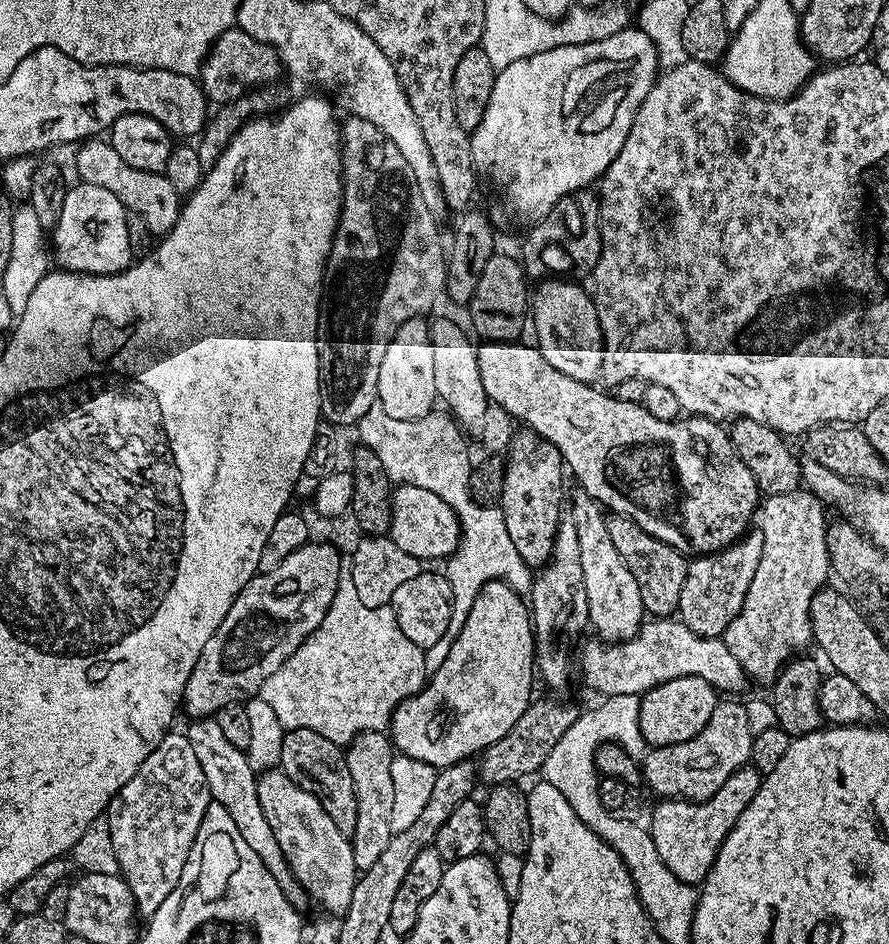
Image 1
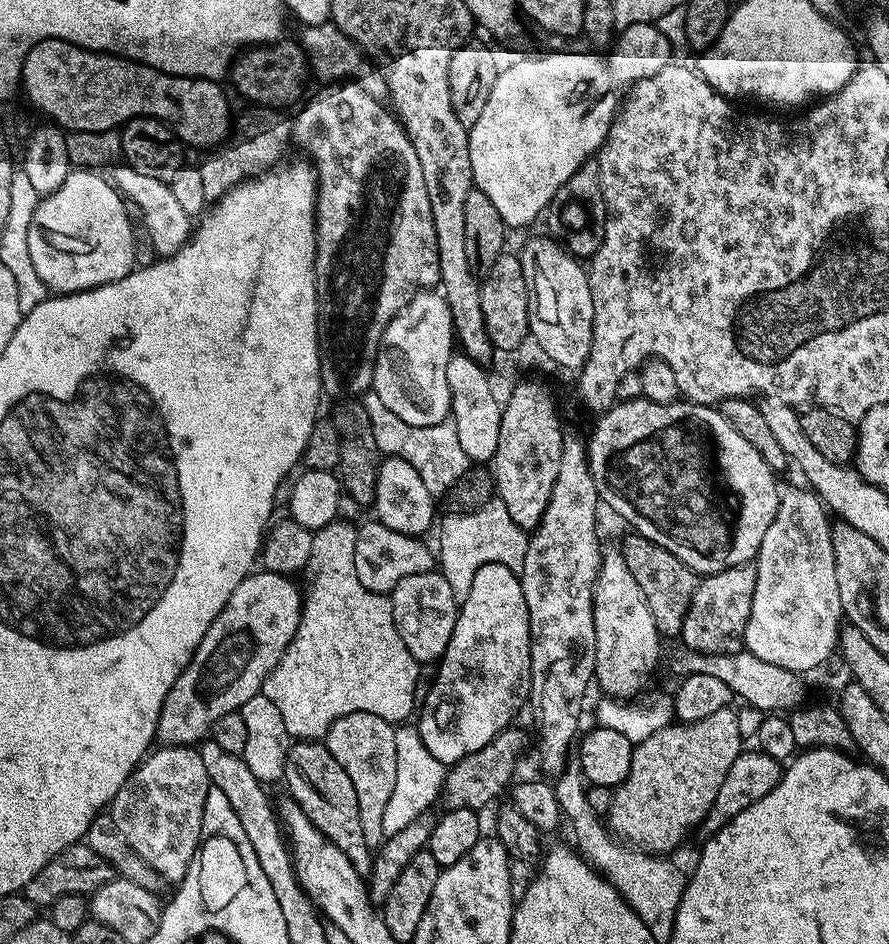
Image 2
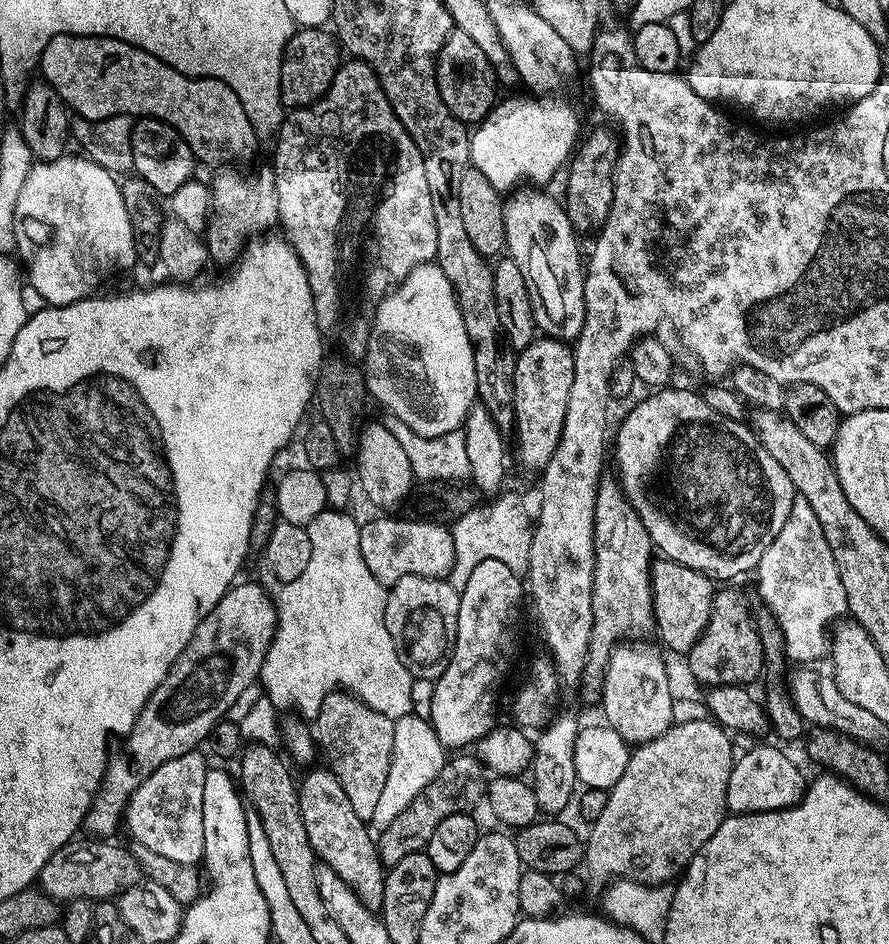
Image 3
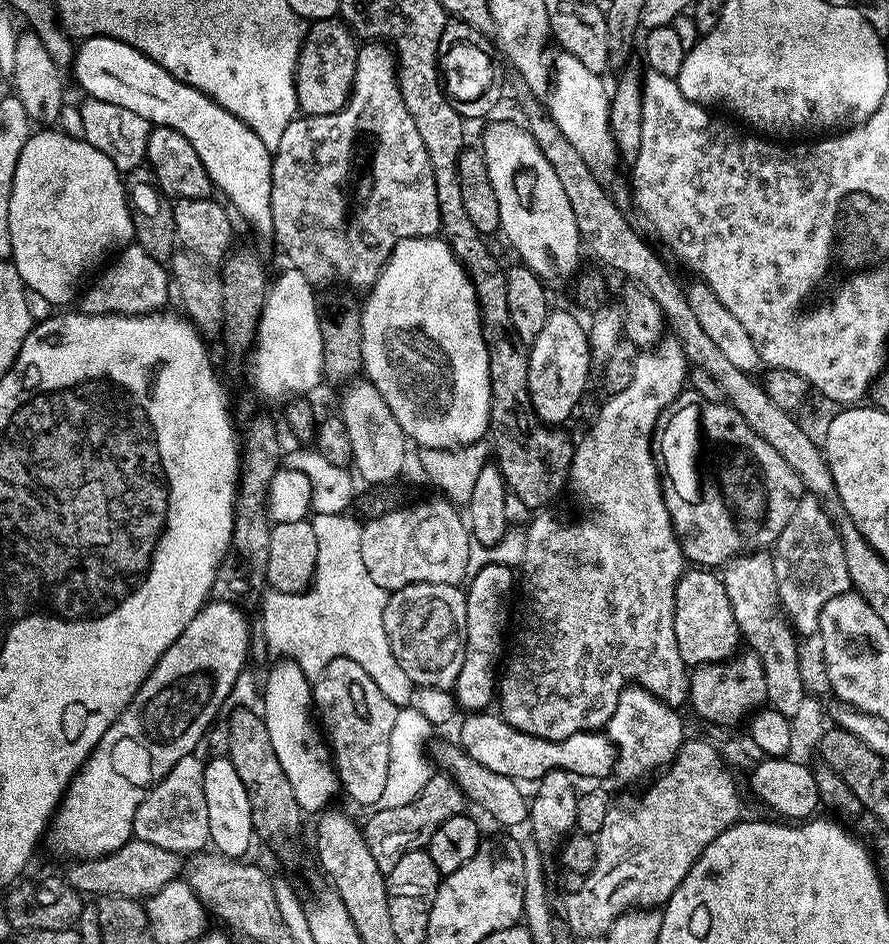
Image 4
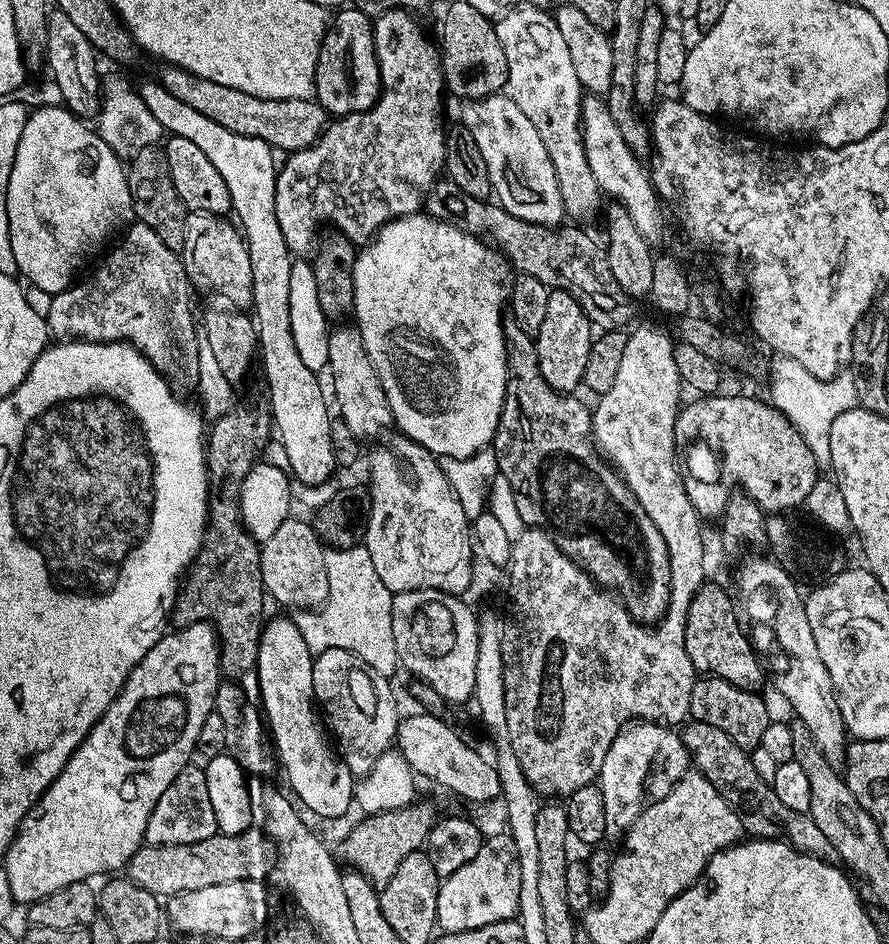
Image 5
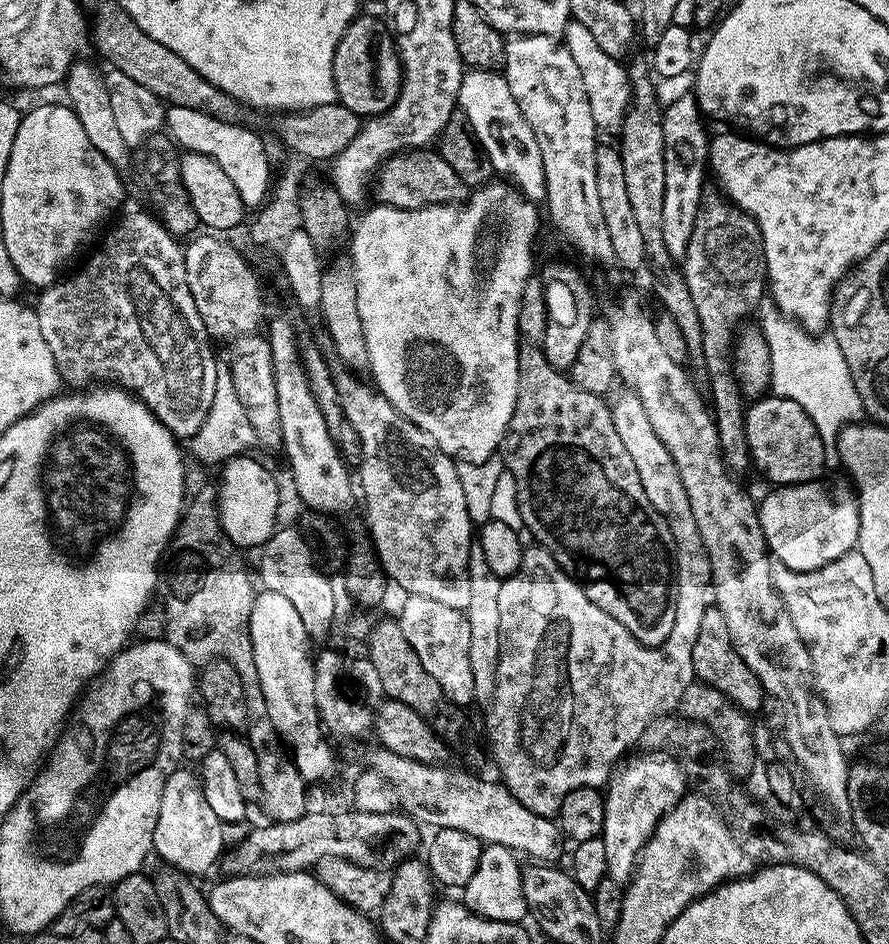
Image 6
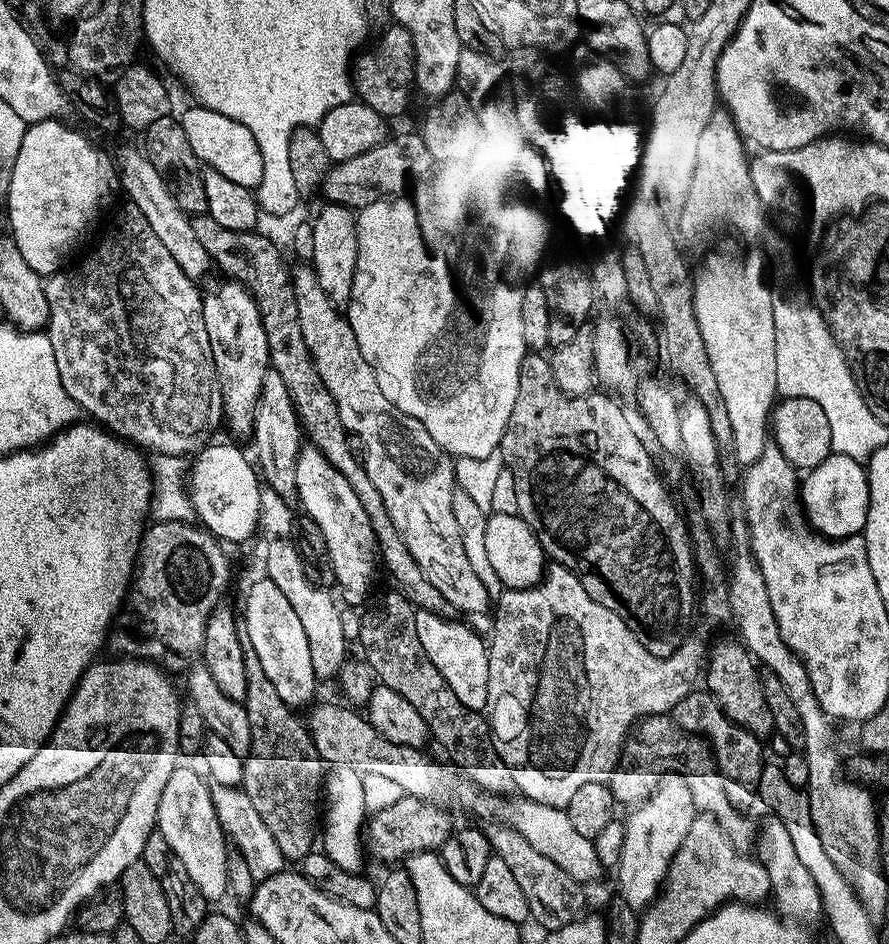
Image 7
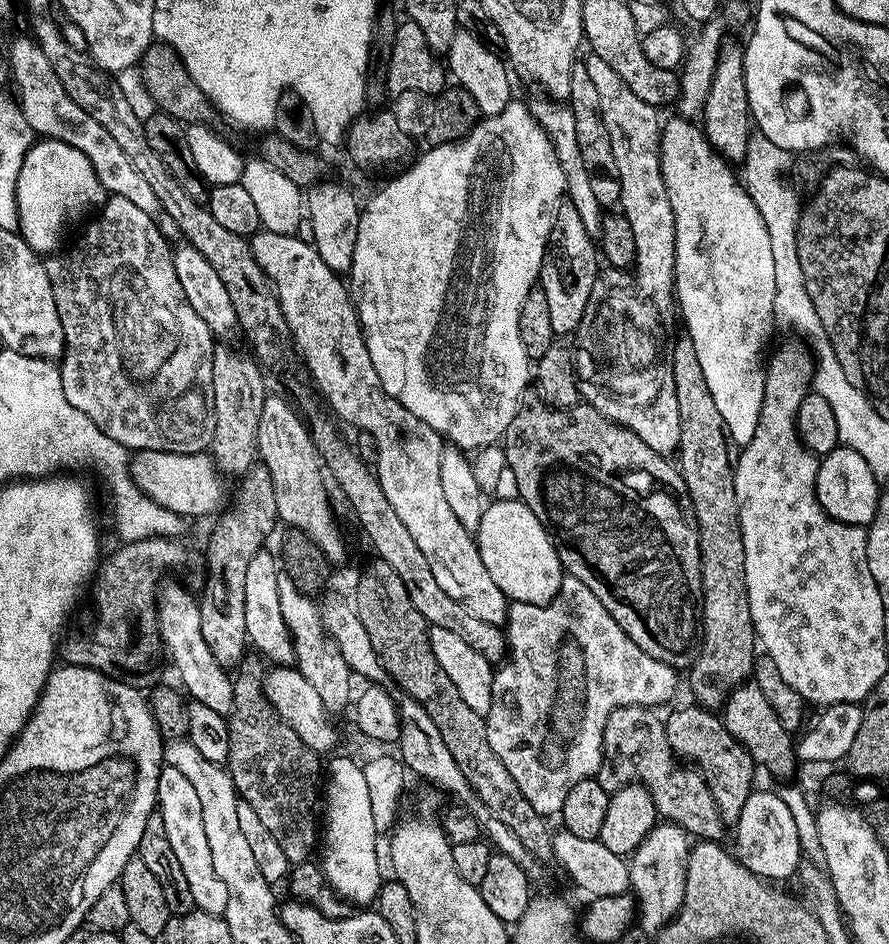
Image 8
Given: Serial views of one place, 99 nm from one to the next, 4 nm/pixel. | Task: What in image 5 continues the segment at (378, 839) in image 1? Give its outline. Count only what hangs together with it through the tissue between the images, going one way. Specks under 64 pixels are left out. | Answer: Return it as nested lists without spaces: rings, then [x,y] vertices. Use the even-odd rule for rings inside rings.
[[[335,648],[315,653],[312,661],[312,689],[316,695],[319,711],[334,737],[340,759],[346,762],[353,777],[368,776],[370,770],[374,770],[374,762],[378,762],[378,758],[382,758],[382,754],[393,747],[396,727],[400,724],[402,712],[396,709],[396,696],[388,683],[390,683],[389,677],[374,670],[372,665],[356,657],[350,650]]]

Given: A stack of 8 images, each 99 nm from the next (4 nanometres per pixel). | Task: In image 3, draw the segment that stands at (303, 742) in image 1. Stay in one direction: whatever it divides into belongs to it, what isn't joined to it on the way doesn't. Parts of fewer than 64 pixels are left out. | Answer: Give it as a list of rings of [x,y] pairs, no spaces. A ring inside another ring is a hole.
[[[327,766],[316,767],[309,767],[305,771],[309,772],[298,780],[300,809],[308,845],[315,850],[321,865],[334,870],[342,882],[346,882],[346,886],[358,894],[362,906],[379,913],[384,898],[386,865],[380,861],[380,851],[376,848],[373,833],[365,820],[354,814],[354,806],[350,806],[350,798],[346,798],[346,790],[342,790],[342,782],[338,782],[332,769]]]

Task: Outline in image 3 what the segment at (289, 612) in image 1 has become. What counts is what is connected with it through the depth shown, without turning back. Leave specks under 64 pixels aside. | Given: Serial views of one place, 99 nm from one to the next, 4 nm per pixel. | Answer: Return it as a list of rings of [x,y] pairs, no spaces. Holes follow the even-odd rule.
[[[237,582],[229,588],[214,606],[214,610],[203,613],[200,624],[194,630],[186,650],[170,666],[164,681],[154,690],[154,694],[140,708],[140,717],[131,725],[130,731],[123,741],[124,749],[121,752],[113,751],[108,757],[108,765],[104,771],[104,781],[96,792],[94,802],[88,811],[86,828],[96,838],[112,838],[116,827],[121,827],[128,798],[133,790],[140,785],[142,777],[154,774],[162,762],[170,762],[170,758],[178,758],[187,752],[197,751],[207,741],[210,730],[219,720],[225,719],[228,712],[240,700],[240,695],[251,684],[257,683],[260,667],[266,658],[266,650],[276,633],[276,601],[271,595],[264,593],[260,584],[243,584]]]

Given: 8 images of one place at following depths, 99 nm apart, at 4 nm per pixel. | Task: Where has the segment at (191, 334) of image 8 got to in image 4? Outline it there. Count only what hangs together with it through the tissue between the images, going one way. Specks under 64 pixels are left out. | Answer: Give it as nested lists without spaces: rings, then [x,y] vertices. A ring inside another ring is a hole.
[[[136,242],[123,249],[92,282],[88,289],[83,289],[78,300],[79,311],[87,312],[89,316],[158,312],[167,305],[164,303],[168,300],[168,288],[170,292],[169,269],[161,261],[146,254],[146,250]]]

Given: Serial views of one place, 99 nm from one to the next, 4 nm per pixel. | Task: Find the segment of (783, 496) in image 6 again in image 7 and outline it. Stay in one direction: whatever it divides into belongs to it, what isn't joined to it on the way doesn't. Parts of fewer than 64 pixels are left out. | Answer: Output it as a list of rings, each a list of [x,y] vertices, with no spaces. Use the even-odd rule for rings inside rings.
[[[831,455],[799,481],[798,504],[809,528],[829,540],[863,533],[868,513],[868,473],[853,456]]]

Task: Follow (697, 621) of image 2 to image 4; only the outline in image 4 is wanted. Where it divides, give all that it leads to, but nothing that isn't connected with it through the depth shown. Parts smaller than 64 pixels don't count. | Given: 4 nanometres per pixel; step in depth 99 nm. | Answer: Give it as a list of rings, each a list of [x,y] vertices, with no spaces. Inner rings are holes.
[[[751,650],[741,651],[727,660],[719,660],[717,664],[693,667],[688,677],[690,708],[712,724],[747,721],[753,712],[765,707],[767,698],[766,670],[762,670],[762,662]]]

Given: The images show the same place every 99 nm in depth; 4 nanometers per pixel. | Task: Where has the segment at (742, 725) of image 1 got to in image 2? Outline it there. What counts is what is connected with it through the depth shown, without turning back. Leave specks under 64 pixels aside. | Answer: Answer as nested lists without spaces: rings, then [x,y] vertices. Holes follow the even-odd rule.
[[[729,706],[707,715],[701,721],[695,721],[692,724],[673,722],[667,724],[662,730],[658,730],[654,734],[650,734],[650,738],[646,738],[640,744],[635,745],[632,749],[632,761],[630,762],[630,770],[628,777],[619,784],[619,787],[612,793],[612,805],[606,817],[606,823],[617,837],[623,838],[627,843],[653,854],[672,854],[672,851],[683,842],[688,836],[691,828],[699,829],[703,825],[704,820],[708,817],[708,812],[714,806],[714,798],[718,798],[718,790],[722,786],[722,782],[726,782],[726,774],[730,774],[730,766],[734,766],[734,758],[738,758],[738,754],[742,750],[742,739],[738,730],[738,718],[736,717],[737,709]]]

